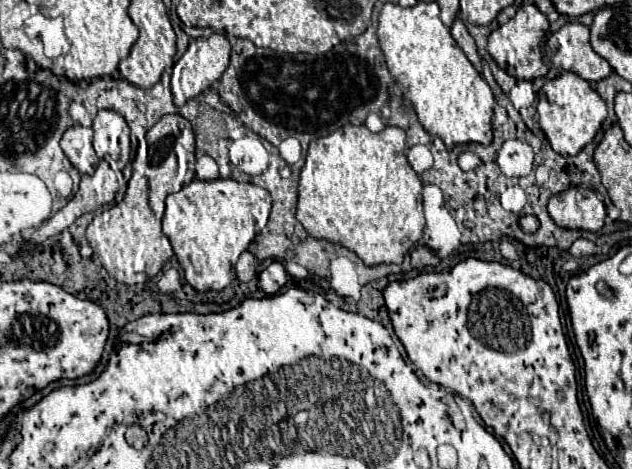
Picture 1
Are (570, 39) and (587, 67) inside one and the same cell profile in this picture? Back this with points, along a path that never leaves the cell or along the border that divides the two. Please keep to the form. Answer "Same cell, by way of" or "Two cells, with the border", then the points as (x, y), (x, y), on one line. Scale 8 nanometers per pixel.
Same cell, by way of (577, 55)

